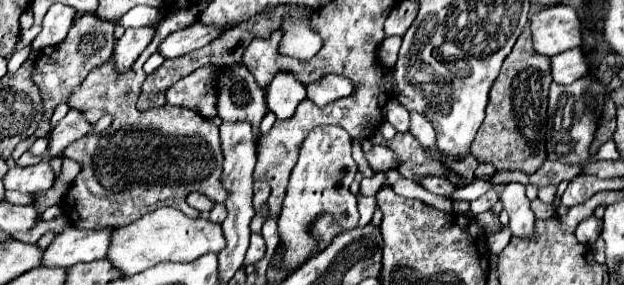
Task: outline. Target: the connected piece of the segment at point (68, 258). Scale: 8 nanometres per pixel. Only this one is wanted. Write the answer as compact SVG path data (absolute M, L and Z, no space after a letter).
M69 225L55 241L45 249L43 265L71 267L75 263L89 263L107 257L111 245L111 233L115 229L77 229Z

